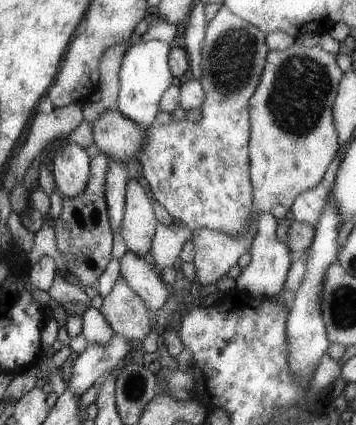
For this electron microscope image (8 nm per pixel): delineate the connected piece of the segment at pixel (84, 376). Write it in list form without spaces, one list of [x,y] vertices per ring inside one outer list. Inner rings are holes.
[[[113,332],[104,344],[88,343],[71,364],[72,371],[67,387],[80,396],[102,374],[115,371],[128,359],[129,342],[125,336]]]

